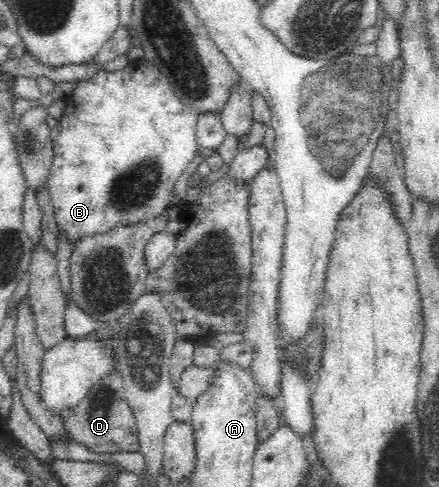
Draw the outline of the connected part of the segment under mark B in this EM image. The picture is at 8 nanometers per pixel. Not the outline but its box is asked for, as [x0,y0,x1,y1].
[48,58,201,242]

